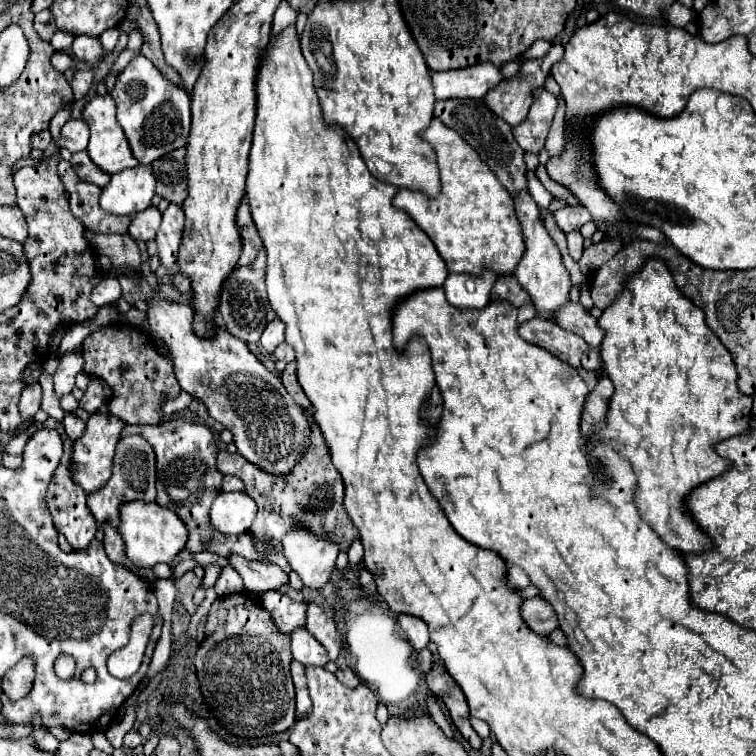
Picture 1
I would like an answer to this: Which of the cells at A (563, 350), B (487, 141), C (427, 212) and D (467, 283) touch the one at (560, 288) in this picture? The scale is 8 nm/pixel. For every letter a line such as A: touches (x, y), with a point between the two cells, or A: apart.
A: touches (542, 317)
B: touches (520, 191)
C: touches (521, 231)
D: apart

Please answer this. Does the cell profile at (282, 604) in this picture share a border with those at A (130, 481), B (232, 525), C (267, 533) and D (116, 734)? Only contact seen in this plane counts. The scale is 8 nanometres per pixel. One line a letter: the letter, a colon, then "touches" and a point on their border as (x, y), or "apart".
A: apart
B: apart
C: apart
D: apart

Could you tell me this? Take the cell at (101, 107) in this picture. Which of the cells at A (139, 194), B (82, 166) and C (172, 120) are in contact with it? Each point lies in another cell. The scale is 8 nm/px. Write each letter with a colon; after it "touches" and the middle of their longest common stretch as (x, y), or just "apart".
A: touches (124, 168)
B: touches (96, 164)
C: touches (122, 129)

